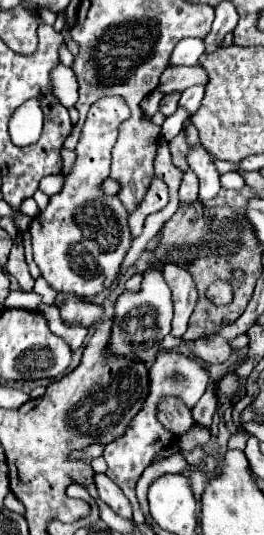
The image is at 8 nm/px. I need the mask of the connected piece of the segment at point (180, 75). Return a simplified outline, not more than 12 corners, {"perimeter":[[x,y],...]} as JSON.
{"perimeter":[[199,64],[171,66],[157,90],[171,94],[195,84],[205,86],[209,74]]}

